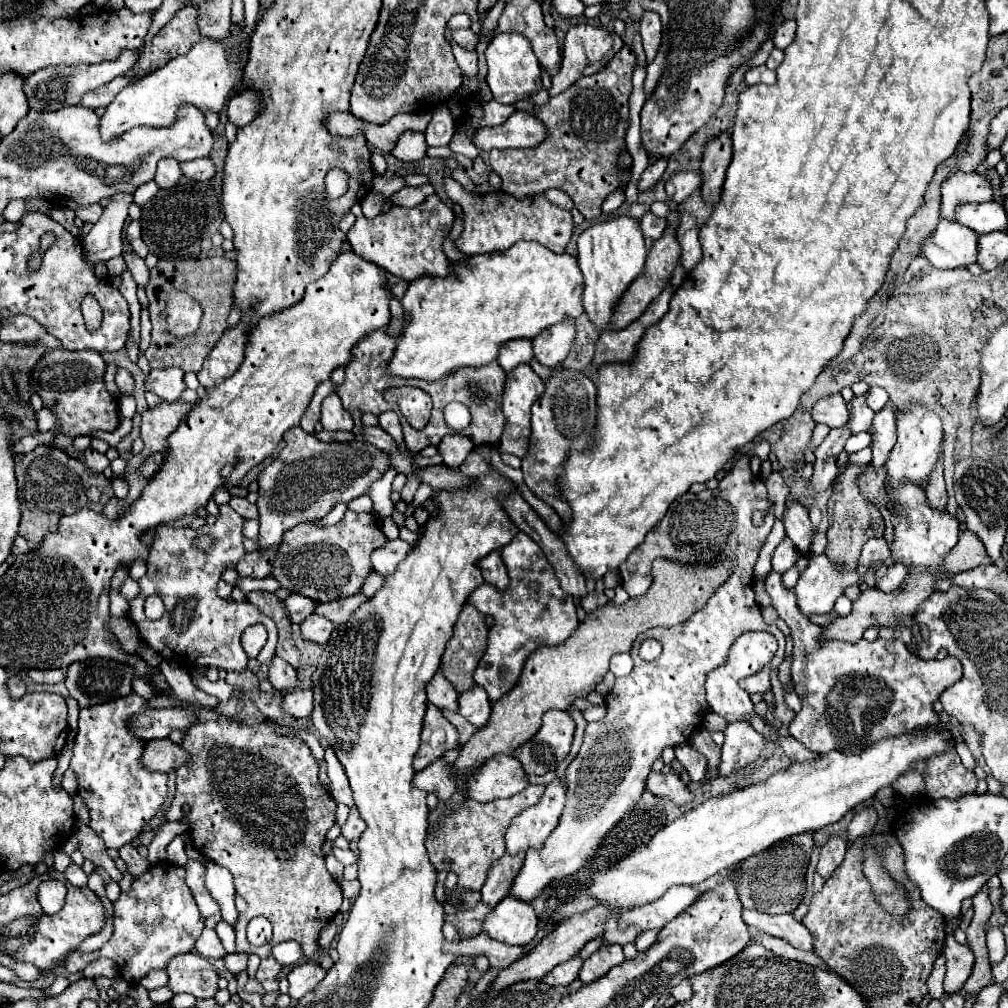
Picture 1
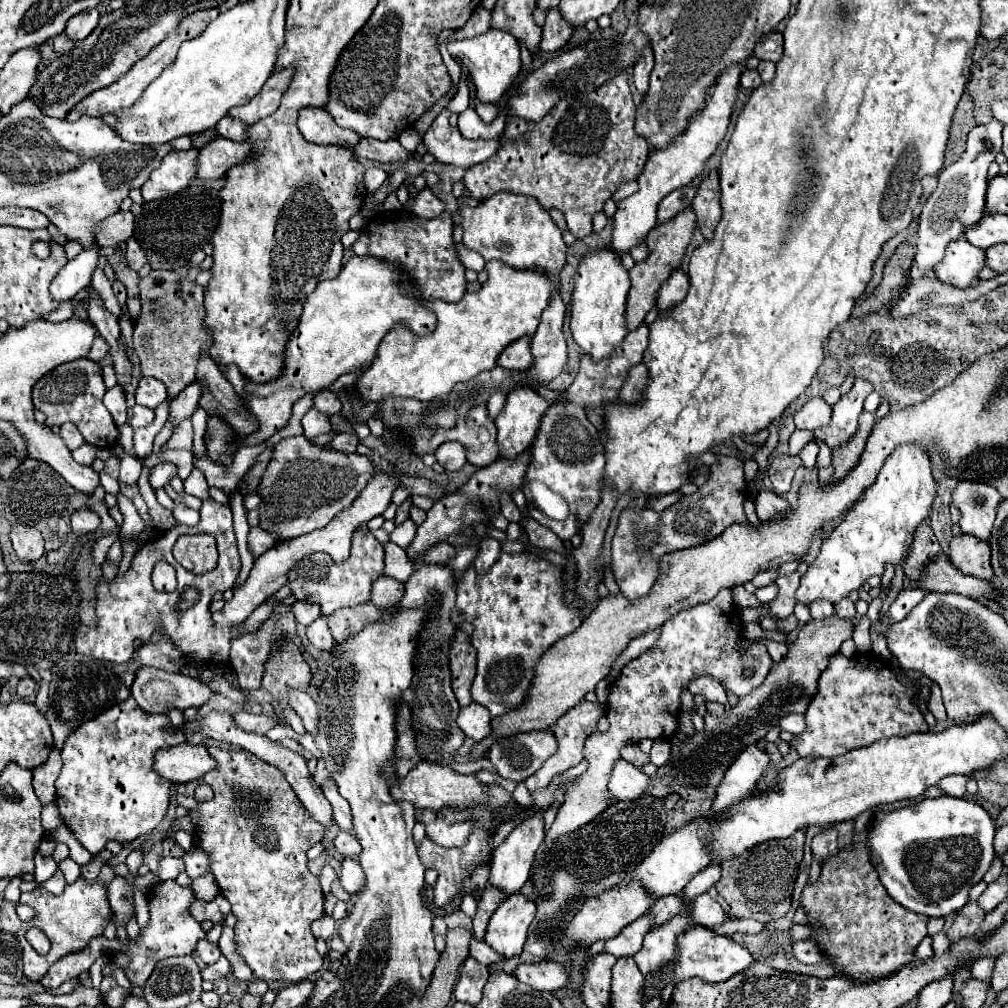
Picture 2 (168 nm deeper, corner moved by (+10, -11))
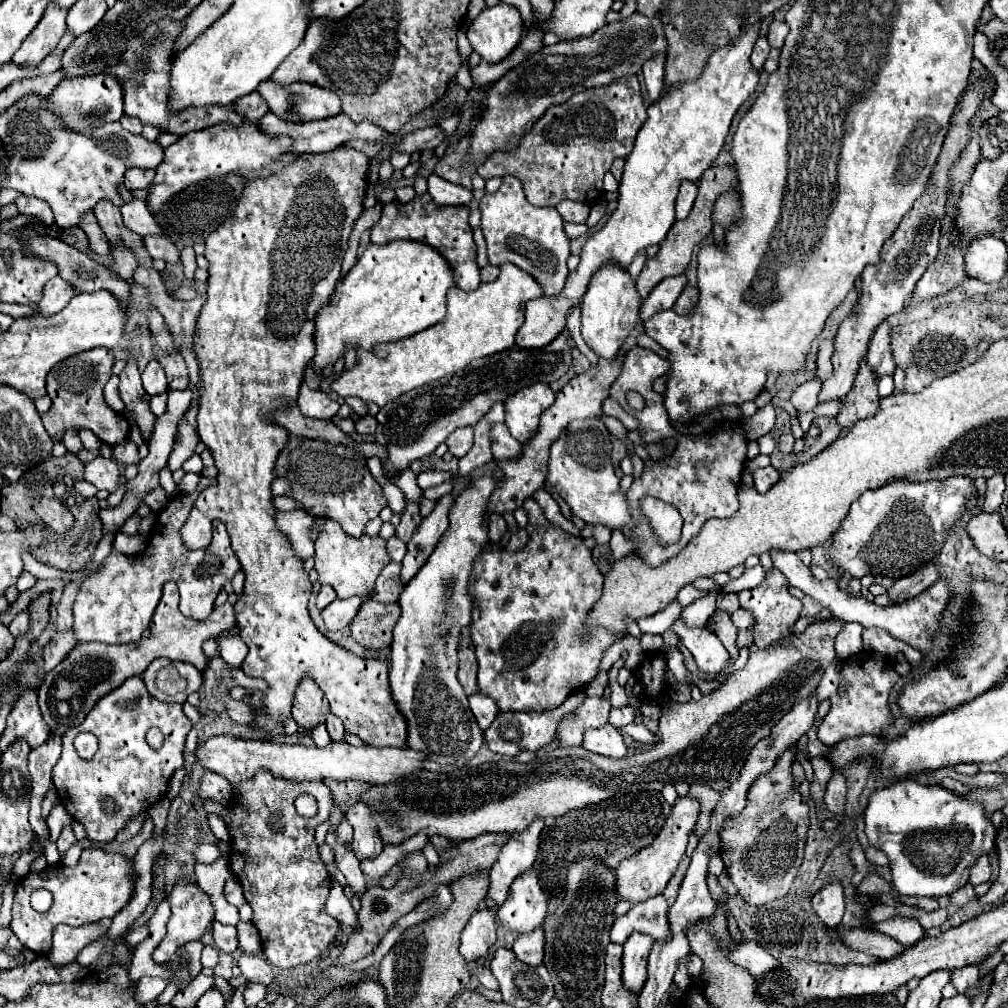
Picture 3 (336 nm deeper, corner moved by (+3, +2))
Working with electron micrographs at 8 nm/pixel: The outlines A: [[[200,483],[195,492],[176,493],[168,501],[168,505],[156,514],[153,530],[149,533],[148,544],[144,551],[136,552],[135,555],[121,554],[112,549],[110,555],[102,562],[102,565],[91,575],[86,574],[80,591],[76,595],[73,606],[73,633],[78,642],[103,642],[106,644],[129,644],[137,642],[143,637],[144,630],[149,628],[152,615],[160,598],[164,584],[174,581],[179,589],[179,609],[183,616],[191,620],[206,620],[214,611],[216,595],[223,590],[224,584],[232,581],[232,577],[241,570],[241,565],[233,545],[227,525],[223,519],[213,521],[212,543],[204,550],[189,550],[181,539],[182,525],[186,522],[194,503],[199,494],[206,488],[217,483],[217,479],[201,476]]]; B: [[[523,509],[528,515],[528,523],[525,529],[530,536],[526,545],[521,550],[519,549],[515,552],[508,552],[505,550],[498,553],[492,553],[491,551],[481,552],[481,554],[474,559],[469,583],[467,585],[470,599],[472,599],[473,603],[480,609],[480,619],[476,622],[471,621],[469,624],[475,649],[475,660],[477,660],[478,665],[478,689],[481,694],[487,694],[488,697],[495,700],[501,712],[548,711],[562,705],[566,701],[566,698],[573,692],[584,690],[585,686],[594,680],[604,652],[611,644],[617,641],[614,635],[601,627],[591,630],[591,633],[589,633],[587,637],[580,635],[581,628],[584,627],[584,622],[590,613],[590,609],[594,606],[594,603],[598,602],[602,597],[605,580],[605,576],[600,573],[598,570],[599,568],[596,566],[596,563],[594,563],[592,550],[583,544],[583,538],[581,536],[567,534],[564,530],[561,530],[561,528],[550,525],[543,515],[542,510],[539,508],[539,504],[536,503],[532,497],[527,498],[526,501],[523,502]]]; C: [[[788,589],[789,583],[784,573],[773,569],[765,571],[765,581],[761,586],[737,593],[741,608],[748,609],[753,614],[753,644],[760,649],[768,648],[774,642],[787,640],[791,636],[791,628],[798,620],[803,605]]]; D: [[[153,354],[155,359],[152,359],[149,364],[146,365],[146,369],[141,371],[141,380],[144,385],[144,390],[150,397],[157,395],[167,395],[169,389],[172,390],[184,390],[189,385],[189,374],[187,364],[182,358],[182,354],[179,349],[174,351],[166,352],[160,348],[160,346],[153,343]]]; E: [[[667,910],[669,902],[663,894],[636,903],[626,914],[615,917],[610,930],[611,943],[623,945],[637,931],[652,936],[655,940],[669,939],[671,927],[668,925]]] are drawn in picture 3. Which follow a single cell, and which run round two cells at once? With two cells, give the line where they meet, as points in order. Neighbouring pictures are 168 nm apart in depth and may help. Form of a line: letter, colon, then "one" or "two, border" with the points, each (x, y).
A: one
B: one
C: one
D: two, border (156, 359), (163, 370), (169, 388)
E: one

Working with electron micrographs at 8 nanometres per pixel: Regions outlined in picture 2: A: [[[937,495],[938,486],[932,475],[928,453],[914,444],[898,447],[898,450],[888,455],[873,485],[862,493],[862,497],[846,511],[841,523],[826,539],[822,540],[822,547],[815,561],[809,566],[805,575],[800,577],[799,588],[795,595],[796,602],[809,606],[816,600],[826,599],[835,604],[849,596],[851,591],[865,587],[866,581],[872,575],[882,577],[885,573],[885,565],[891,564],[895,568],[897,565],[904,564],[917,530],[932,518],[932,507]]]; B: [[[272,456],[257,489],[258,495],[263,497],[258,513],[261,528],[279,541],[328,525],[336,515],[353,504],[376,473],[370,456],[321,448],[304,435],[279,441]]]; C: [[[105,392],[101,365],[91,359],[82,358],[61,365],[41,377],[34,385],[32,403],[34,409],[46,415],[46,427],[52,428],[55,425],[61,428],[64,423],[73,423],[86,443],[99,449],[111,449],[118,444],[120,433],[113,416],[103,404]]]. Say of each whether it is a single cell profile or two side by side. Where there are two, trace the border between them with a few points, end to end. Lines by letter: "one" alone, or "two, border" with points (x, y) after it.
A: one
B: one
C: one

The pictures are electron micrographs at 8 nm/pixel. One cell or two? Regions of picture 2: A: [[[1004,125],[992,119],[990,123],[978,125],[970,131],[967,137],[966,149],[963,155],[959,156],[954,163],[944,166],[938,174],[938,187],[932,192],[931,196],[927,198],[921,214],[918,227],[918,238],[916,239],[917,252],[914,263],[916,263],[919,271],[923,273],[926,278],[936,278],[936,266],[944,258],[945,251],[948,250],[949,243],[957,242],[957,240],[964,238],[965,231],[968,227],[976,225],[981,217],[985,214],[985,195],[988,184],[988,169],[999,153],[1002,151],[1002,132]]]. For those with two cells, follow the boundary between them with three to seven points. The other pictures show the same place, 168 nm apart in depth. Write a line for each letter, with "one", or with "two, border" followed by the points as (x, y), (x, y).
A: one

